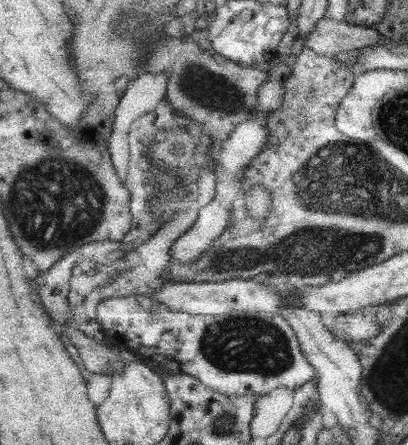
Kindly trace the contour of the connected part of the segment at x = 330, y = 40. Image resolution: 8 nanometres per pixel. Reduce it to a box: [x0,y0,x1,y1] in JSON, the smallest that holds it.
[304,16,381,58]

